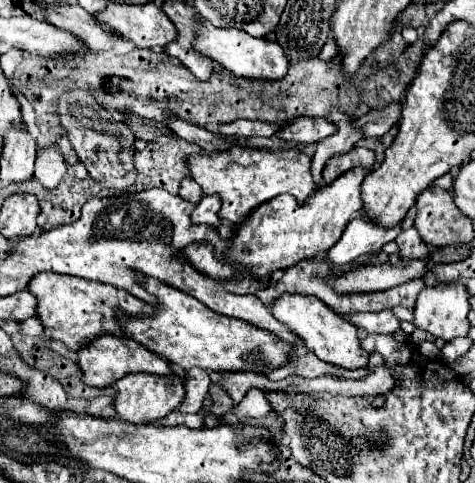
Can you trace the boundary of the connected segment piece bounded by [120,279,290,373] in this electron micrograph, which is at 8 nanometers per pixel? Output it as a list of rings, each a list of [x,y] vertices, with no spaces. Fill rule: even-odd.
[[[140,279],[142,287],[158,295],[158,305],[154,317],[134,317],[120,319],[124,333],[142,343],[146,349],[156,351],[160,357],[182,367],[184,371],[192,367],[210,371],[254,371],[270,373],[282,367],[290,359],[290,345],[278,339],[274,333],[254,327],[252,323],[238,321],[234,317],[224,317],[208,309],[204,303],[190,295],[182,295],[174,287],[168,287],[156,279]]]

